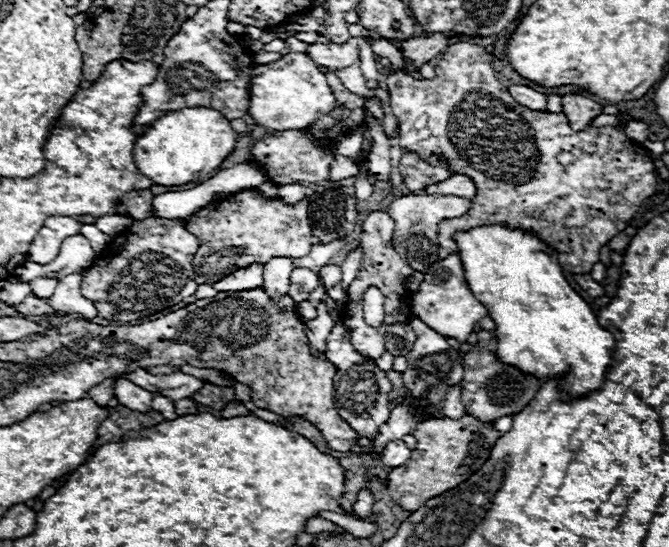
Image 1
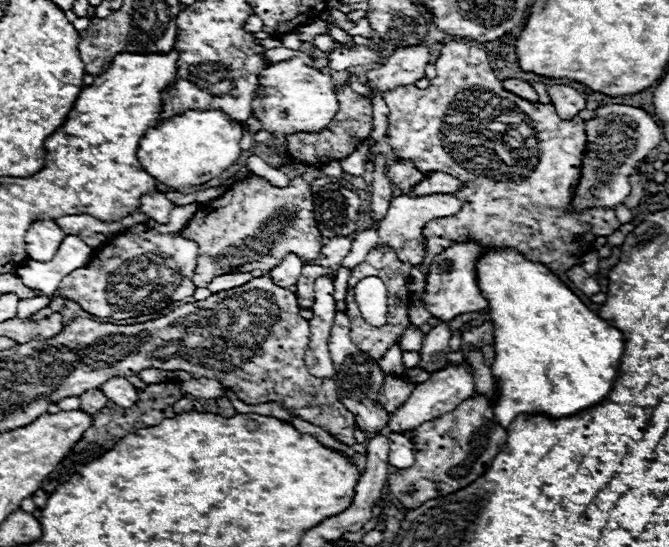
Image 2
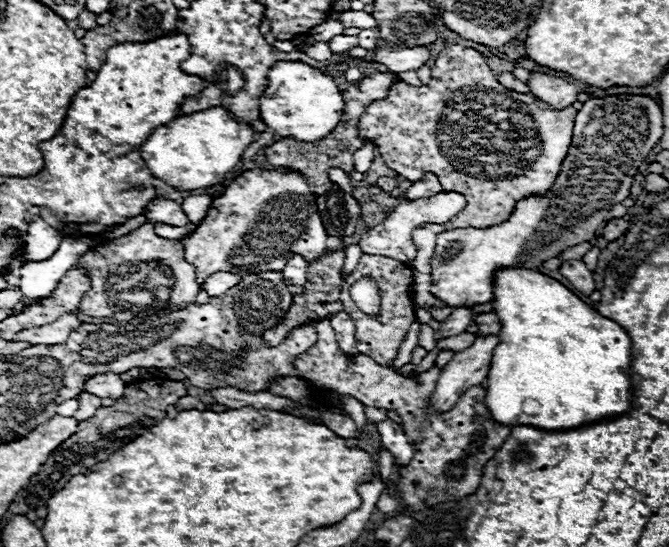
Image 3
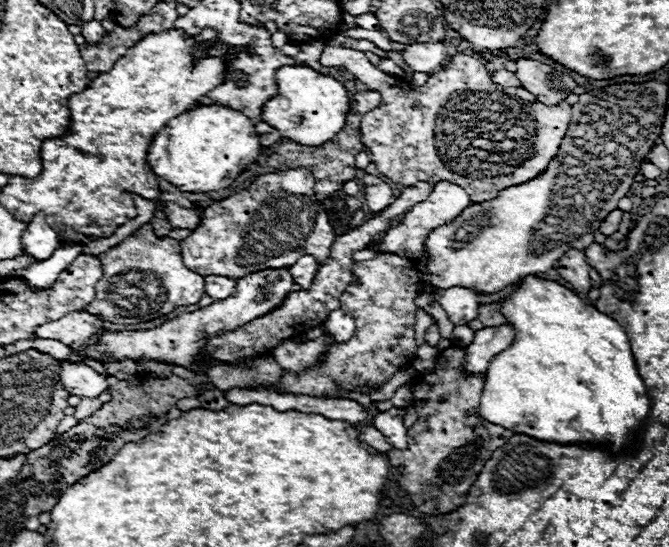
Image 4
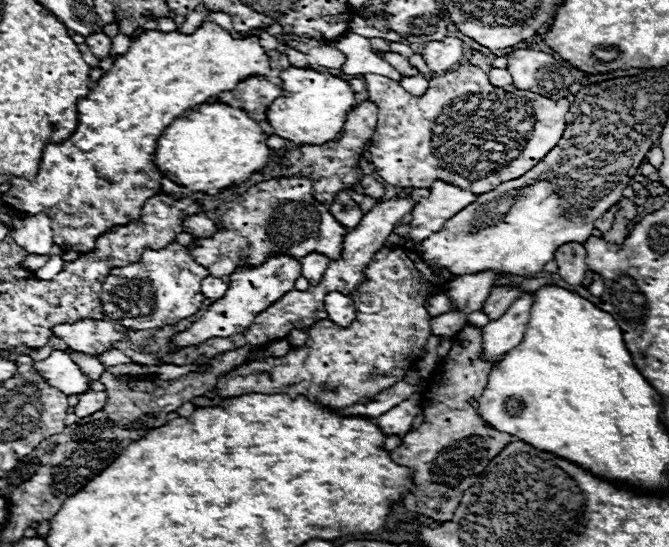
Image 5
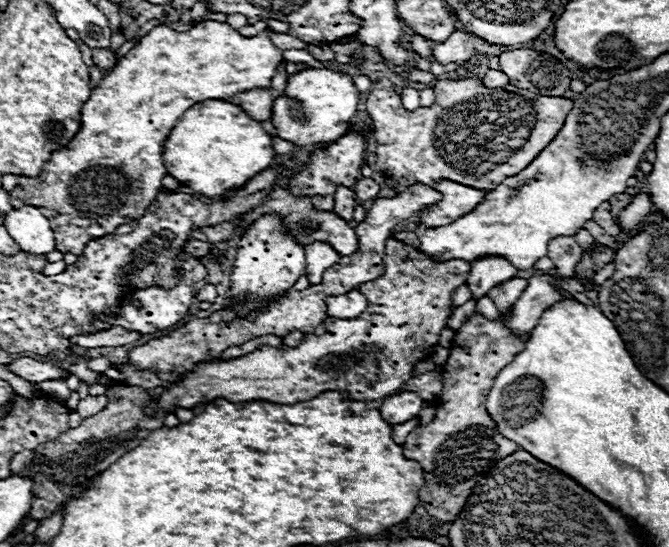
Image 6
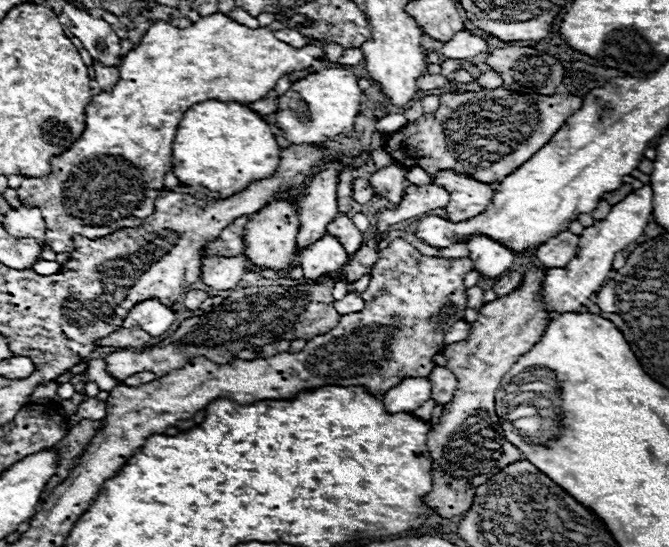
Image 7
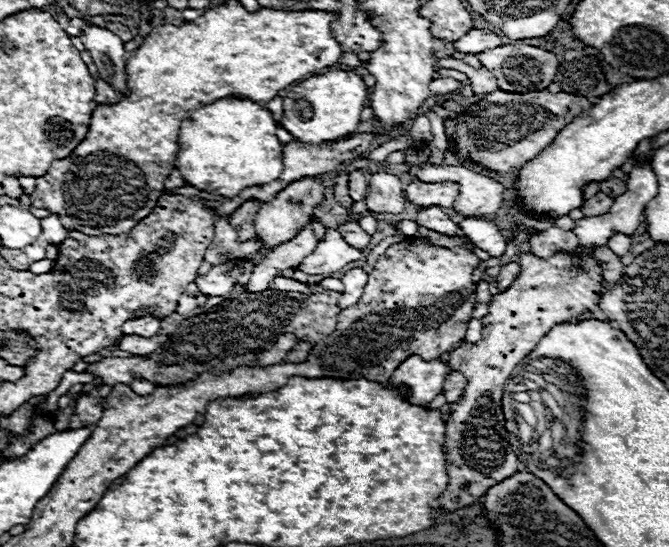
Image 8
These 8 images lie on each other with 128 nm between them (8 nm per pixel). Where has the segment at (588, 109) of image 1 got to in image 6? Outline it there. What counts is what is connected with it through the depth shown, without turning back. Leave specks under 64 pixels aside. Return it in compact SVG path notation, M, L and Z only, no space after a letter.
M518 48L502 52L498 58L510 84L532 90L536 96L562 96L572 80L572 72L546 52Z

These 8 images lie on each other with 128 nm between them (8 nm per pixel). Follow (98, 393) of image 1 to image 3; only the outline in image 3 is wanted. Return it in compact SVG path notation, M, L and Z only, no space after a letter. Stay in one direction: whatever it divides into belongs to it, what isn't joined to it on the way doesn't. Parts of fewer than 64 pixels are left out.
M82 392L82 394L78 396L78 404L80 404L80 406L78 406L78 410L76 410L74 418L76 418L78 422L82 422L82 420L86 420L86 418L94 416L94 412L102 406L102 400L100 400L98 396L94 396L94 394Z

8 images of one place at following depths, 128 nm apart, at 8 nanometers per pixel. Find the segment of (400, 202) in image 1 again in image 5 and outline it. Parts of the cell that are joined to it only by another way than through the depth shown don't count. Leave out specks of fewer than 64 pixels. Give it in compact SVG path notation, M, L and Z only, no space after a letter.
M436 180L430 186L430 198L414 206L410 238L422 242L432 232L442 230L446 220L450 220L462 208L472 204L476 198L478 196L472 194L470 190L462 190L460 186L452 186L448 182Z

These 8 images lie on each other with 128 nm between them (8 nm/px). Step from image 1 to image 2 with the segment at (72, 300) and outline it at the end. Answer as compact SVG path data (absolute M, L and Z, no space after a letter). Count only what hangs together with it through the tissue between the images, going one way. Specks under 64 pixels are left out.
M41 295L30 299L21 299L18 303L16 317L20 319L29 318L38 310L48 306L49 298Z

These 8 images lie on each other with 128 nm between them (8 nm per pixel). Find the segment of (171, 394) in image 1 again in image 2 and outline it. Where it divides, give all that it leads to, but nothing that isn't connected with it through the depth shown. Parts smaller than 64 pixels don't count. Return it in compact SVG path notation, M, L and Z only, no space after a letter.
M188 380L188 382L178 382L182 392L184 394L192 394L196 398L212 398L212 400L218 400L218 398L224 398L226 396L226 388L218 382L218 380Z

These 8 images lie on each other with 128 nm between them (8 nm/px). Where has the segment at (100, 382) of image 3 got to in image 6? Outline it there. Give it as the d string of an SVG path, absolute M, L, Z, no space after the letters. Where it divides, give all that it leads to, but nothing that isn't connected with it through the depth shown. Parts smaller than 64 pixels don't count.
M28 356L12 360L10 364L6 364L6 368L10 372L14 372L16 376L28 380L28 382L46 382L46 380L66 378L66 376L62 376L62 368L58 368L58 364L54 364L54 362L38 362L38 360L28 358Z

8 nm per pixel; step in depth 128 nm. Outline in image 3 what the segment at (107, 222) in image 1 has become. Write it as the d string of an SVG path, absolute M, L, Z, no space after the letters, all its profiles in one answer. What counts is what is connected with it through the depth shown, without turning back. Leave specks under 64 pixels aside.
M188 196L182 202L182 208L184 208L186 216L192 220L192 224L198 224L200 220L204 220L210 204L212 204L210 196Z

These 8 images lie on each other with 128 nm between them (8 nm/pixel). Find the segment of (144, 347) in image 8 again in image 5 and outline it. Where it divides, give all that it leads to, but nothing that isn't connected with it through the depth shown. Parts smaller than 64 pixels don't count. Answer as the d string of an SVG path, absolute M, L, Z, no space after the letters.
M82 320L78 324L54 326L54 336L62 338L72 350L91 356L112 348L115 342L126 336L126 328L114 320Z

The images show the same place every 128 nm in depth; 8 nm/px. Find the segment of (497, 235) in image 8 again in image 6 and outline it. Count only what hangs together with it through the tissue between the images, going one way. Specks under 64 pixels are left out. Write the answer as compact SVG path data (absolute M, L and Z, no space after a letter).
M482 256L472 262L472 270L468 276L468 286L472 290L474 298L486 296L490 288L502 284L502 280L510 280L516 276L516 268L510 264L510 260L502 256Z

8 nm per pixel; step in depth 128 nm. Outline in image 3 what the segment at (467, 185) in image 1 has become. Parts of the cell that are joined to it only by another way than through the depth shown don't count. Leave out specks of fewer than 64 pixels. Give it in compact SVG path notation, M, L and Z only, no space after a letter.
M428 172L422 180L414 182L414 184L406 190L404 198L406 198L406 200L430 198L430 196L434 196L434 194L438 194L438 192L442 192L442 186L440 186L440 182L438 182L438 176L434 176L434 174Z

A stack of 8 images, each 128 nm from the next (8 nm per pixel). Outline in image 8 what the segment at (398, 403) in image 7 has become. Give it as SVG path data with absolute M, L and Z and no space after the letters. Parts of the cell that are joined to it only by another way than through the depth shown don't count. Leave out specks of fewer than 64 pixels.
M420 356L406 358L396 372L392 374L392 384L408 384L412 388L412 402L414 404L426 404L434 400L452 370L448 368L448 362L442 358L436 360L422 360Z

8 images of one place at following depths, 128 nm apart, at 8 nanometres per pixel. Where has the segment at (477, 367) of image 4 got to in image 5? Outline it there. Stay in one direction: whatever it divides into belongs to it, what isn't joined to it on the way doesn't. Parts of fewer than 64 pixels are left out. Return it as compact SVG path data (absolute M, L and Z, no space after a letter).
M524 292L522 298L514 300L514 304L502 314L498 320L488 322L482 330L482 344L486 348L486 358L498 358L500 354L516 348L526 332L526 324L530 320L530 308L534 302L534 292Z

